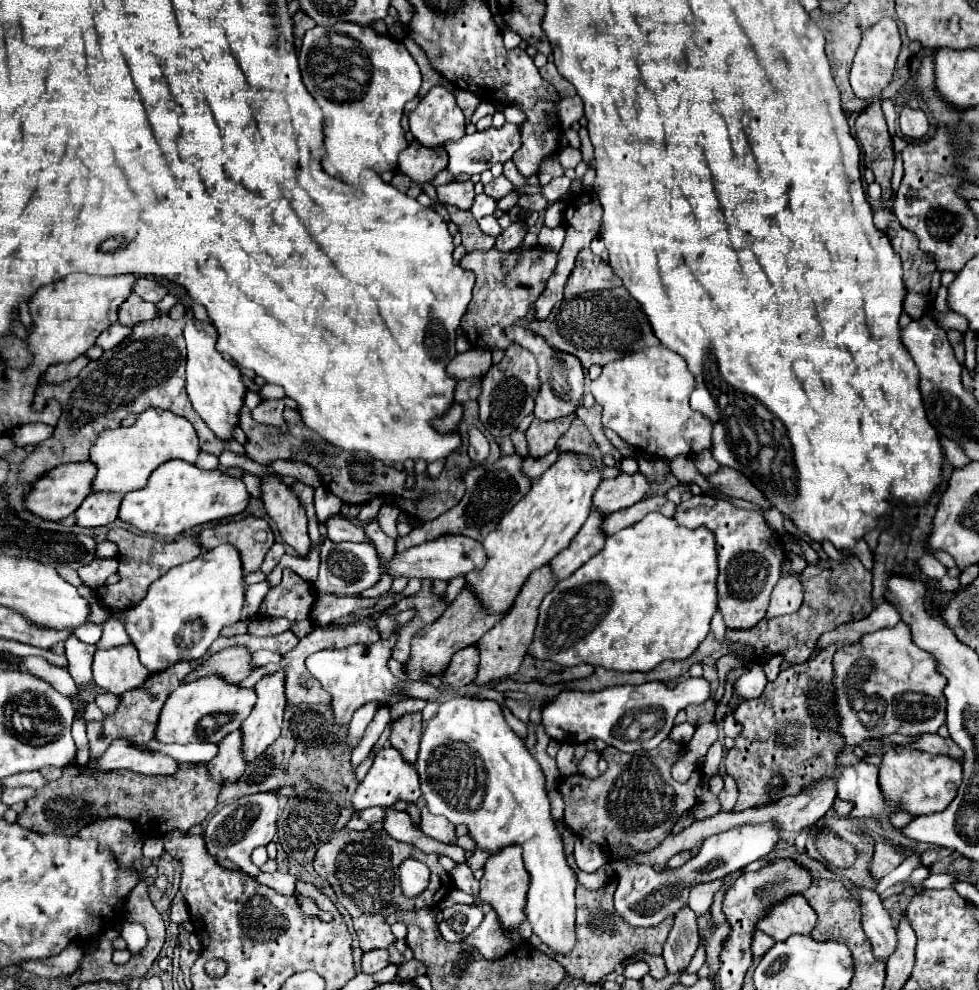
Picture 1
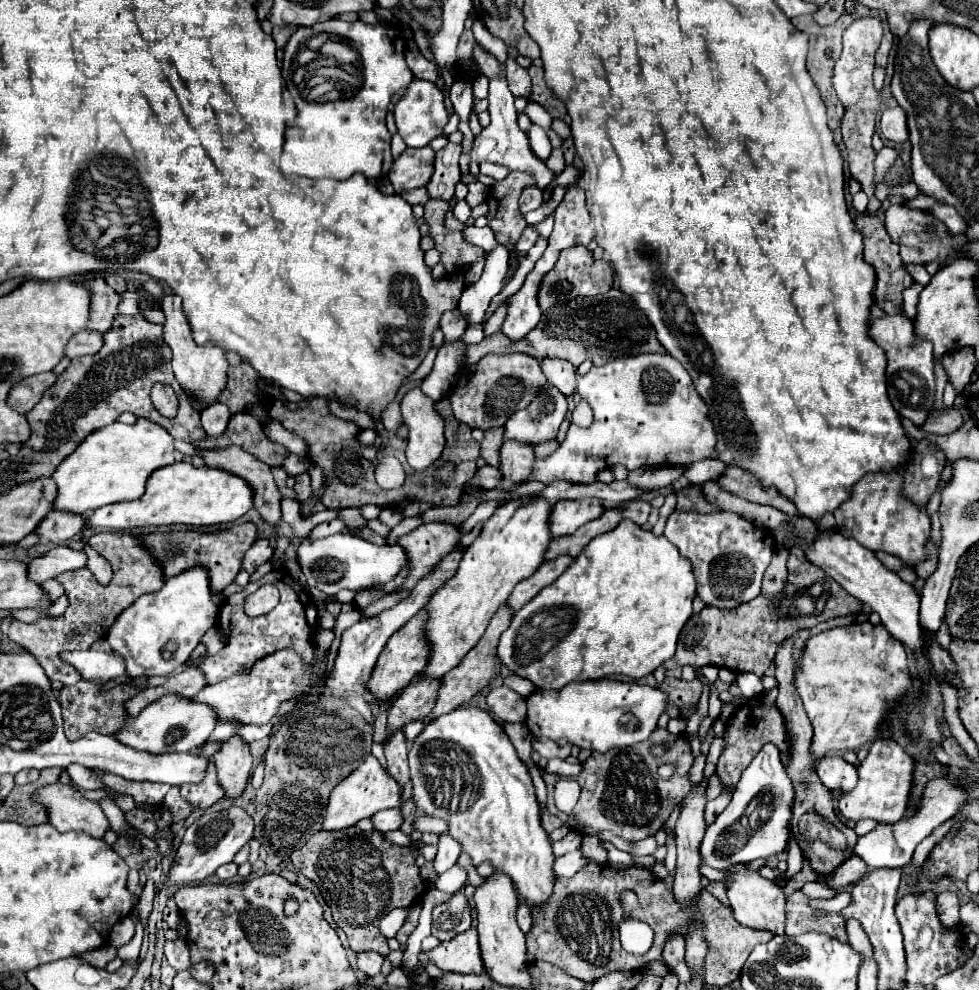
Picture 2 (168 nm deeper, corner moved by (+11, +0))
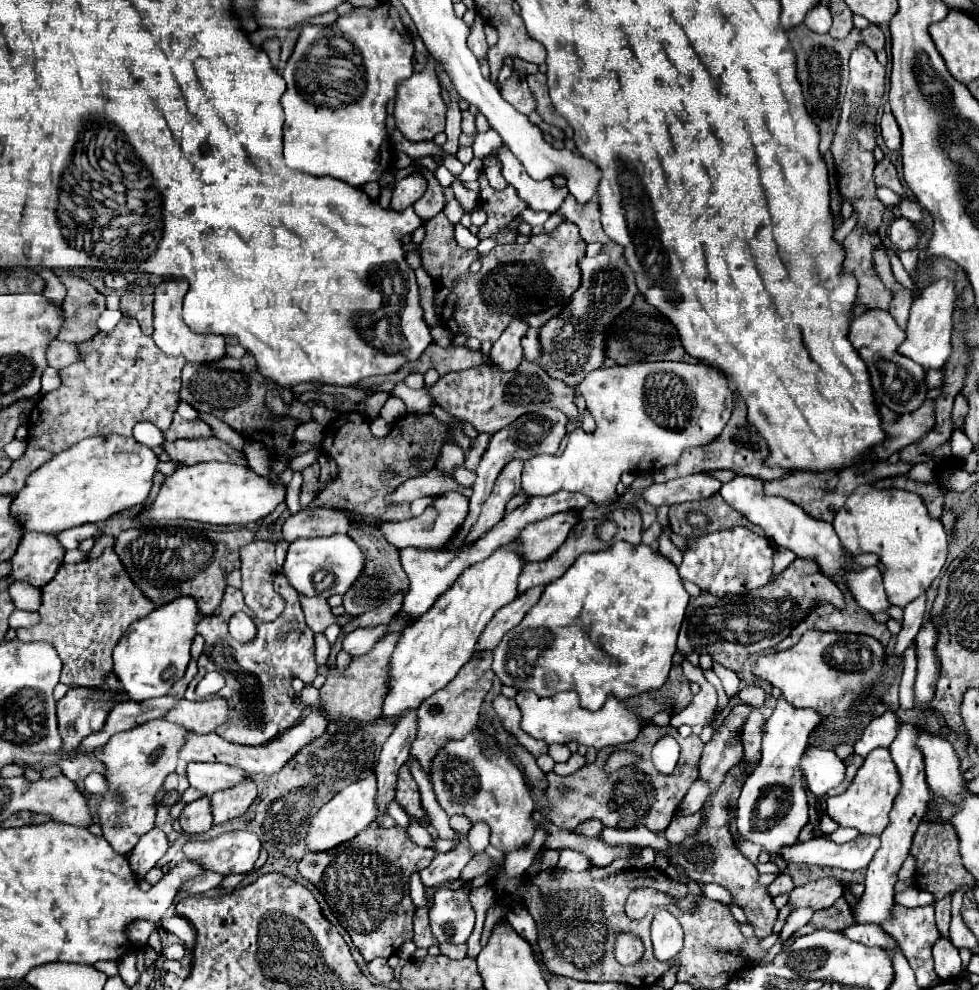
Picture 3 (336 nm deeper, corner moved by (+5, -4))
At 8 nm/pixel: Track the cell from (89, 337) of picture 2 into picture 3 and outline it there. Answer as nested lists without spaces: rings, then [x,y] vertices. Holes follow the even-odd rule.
[[[53,340],[47,346],[47,364],[53,366],[53,368],[57,368],[57,370],[73,364],[75,362],[75,356],[79,356],[77,344],[67,344],[67,342]]]

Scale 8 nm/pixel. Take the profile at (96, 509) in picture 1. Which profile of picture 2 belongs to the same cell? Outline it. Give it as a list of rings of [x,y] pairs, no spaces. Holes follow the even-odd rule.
[[[49,512],[37,526],[41,544],[61,542],[85,530],[85,516],[69,516],[69,512]]]

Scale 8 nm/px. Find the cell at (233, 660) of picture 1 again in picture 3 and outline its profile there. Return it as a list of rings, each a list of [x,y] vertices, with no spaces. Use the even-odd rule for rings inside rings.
[[[163,696],[163,698],[153,698],[153,700],[141,700],[141,702],[135,702],[135,700],[123,700],[123,702],[117,702],[103,728],[99,732],[93,732],[91,736],[87,736],[79,746],[77,750],[81,750],[83,754],[91,754],[95,752],[97,748],[105,746],[107,740],[117,734],[117,732],[123,732],[123,730],[131,730],[139,724],[145,724],[149,720],[155,720],[155,718],[163,718],[167,714],[167,710],[171,706],[175,706],[177,700],[171,698],[171,696]]]

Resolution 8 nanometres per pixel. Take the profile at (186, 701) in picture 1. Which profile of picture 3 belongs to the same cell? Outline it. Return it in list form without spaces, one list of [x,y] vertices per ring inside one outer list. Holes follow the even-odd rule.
[[[159,718],[119,732],[103,746],[99,760],[105,764],[103,776],[107,780],[107,794],[103,794],[97,804],[97,816],[103,828],[103,838],[107,838],[115,852],[129,854],[139,838],[155,826],[157,794],[163,790],[167,774],[175,770],[185,734],[189,734],[185,728]]]

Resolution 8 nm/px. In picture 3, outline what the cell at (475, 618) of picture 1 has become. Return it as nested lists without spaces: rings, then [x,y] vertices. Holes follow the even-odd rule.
[[[389,634],[387,638],[379,640],[367,656],[357,656],[351,660],[351,664],[345,670],[339,670],[335,666],[329,666],[325,684],[319,688],[319,710],[327,714],[329,720],[337,720],[339,716],[357,720],[357,722],[375,722],[381,714],[381,704],[387,692],[387,668],[391,652],[397,644],[397,638],[401,634]]]

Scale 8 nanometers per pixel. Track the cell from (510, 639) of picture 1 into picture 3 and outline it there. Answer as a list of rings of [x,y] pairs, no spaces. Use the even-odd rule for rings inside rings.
[[[485,652],[481,658],[475,658],[465,664],[455,680],[451,680],[443,690],[423,700],[423,704],[417,708],[417,736],[411,744],[409,756],[415,758],[425,772],[431,770],[433,756],[437,756],[439,748],[443,748],[447,740],[461,740],[461,736],[467,736],[477,726],[479,708],[491,688],[493,678],[495,674],[491,670],[491,652]]]

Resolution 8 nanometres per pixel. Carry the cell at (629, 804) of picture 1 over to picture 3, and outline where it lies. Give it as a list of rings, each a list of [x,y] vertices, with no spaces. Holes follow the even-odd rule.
[[[649,724],[643,728],[643,732],[637,736],[635,742],[627,744],[631,750],[637,750],[643,754],[643,758],[627,768],[621,768],[619,772],[613,772],[611,776],[605,776],[603,764],[605,764],[605,750],[599,752],[597,760],[593,764],[585,764],[571,776],[557,776],[555,772],[547,774],[549,790],[547,798],[551,800],[553,808],[545,814],[549,822],[553,822],[559,828],[577,828],[581,822],[597,818],[609,828],[633,828],[633,826],[647,826],[653,832],[659,832],[661,826],[667,826],[677,812],[679,802],[685,798],[691,782],[699,776],[699,758],[703,750],[703,742],[699,736],[691,734],[689,738],[681,738],[675,728],[669,726],[655,726]],[[663,736],[673,736],[681,746],[681,756],[671,774],[661,774],[653,762],[651,762],[651,748],[655,742]],[[561,788],[569,788],[571,792],[563,798]]]

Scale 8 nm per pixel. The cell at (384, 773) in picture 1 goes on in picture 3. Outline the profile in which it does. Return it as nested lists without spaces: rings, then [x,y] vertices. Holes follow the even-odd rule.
[[[369,774],[367,778],[353,782],[351,786],[343,788],[339,794],[335,794],[323,808],[319,808],[319,812],[315,814],[315,818],[311,818],[309,830],[307,830],[307,850],[309,852],[325,852],[331,850],[351,838],[355,838],[361,830],[365,830],[375,814],[377,814],[377,806],[375,806],[375,794],[377,794],[377,780],[375,774]]]

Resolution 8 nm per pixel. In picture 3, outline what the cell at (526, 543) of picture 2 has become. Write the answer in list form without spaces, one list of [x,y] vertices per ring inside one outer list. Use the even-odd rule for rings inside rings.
[[[517,542],[497,548],[487,560],[467,568],[467,572],[439,596],[431,606],[431,612],[425,612],[415,624],[403,630],[389,660],[387,694],[381,718],[397,718],[407,710],[419,708],[425,698],[445,688],[457,676],[461,666],[471,660],[473,648],[493,614],[517,596],[517,578],[525,560],[513,552],[515,548]]]

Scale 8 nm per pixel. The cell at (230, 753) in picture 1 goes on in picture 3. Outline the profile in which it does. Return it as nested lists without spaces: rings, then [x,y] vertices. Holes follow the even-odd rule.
[[[201,798],[201,800],[195,800],[195,802],[187,804],[185,810],[181,812],[179,824],[181,824],[181,830],[185,834],[203,834],[203,832],[207,832],[213,826],[209,798]]]

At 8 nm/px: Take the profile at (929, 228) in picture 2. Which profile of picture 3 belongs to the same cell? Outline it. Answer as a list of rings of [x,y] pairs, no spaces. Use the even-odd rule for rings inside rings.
[[[903,218],[903,222],[893,222],[889,228],[889,240],[899,250],[911,250],[919,244],[919,232],[911,228],[911,222]]]

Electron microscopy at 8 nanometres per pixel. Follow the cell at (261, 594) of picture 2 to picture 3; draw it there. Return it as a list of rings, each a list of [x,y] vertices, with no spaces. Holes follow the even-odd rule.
[[[253,540],[241,548],[241,594],[247,608],[261,622],[273,622],[283,612],[283,598],[273,590],[275,574],[273,542]]]

